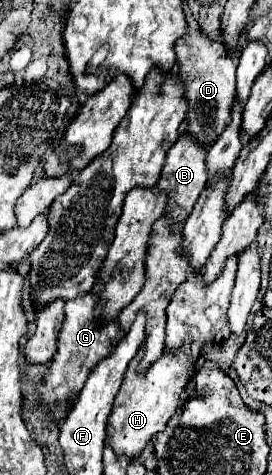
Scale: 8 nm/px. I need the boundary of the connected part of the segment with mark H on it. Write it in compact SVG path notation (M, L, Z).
M184 342L178 350L166 350L162 354L162 358L158 358L146 372L138 372L138 366L140 366L140 360L142 360L142 350L144 350L144 346L138 350L136 358L130 362L130 366L126 370L126 376L124 376L124 382L120 386L120 392L116 394L112 414L108 416L108 440L110 440L110 446L114 450L118 450L116 454L126 454L128 458L138 456L142 452L142 448L146 446L146 442L154 434L158 434L158 432L162 432L166 428L168 418L176 412L180 402L186 400L186 394L188 394L186 388L190 384L190 372L194 370L194 364L196 364L196 358L190 352L190 342Z

